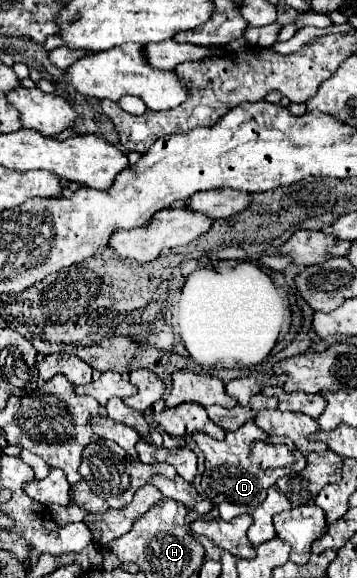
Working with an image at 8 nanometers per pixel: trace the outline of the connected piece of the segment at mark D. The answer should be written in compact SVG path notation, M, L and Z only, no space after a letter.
M246 422L238 430L226 432L224 440L214 440L204 432L194 432L194 442L204 452L204 458L206 458L206 470L202 474L202 494L204 494L204 498L208 498L212 504L218 506L222 520L228 522L234 516L252 514L256 510L256 506L260 502L264 502L266 490L270 486L274 486L278 478L286 476L286 472L290 470L290 468L260 470L258 466L252 466L252 462L250 462L252 444L260 442L260 440L266 442L266 438L268 436L254 422Z

